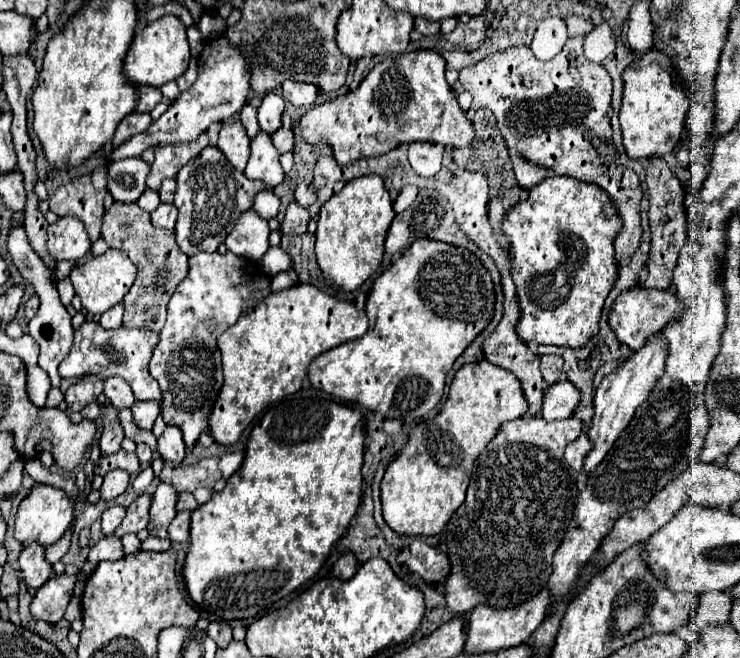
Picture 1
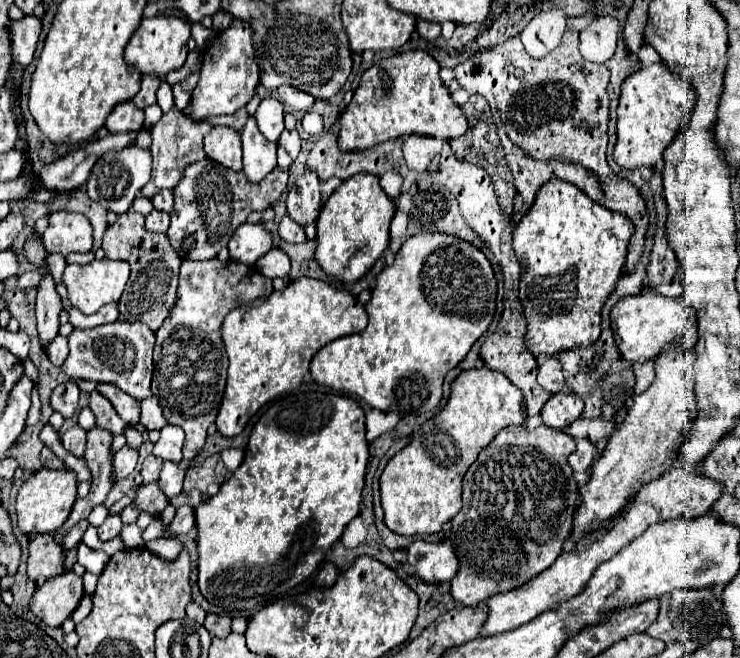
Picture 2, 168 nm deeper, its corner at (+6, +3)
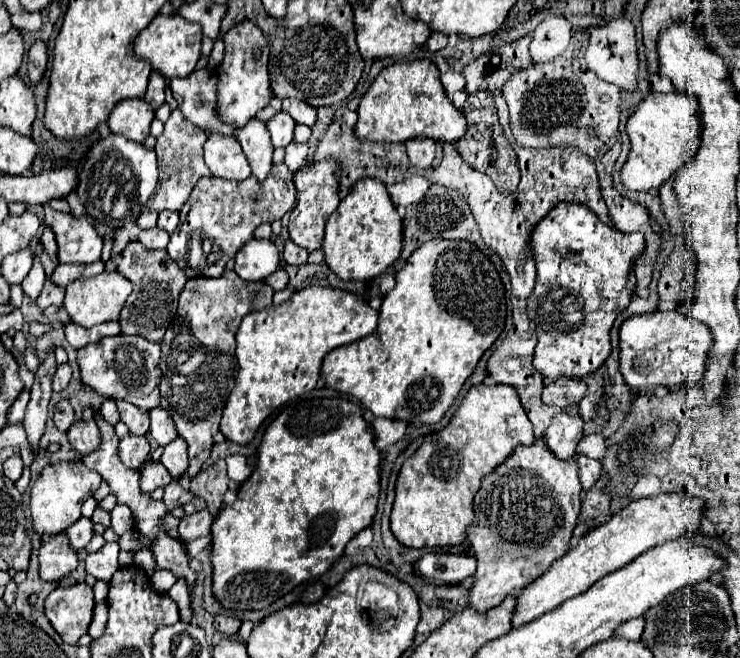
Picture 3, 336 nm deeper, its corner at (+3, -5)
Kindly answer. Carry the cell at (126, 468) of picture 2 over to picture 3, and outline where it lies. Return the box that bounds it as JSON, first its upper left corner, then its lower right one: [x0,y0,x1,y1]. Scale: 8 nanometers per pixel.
[119,435,149,471]

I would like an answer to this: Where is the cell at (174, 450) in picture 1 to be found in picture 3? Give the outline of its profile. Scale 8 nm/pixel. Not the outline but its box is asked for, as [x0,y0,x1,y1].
[161,437,187,479]

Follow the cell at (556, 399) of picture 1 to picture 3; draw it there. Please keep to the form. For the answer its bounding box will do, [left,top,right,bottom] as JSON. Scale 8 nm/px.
[545,413,583,459]

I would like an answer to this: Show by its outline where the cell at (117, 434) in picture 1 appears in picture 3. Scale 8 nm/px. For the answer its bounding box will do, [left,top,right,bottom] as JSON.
[99,399,119,427]

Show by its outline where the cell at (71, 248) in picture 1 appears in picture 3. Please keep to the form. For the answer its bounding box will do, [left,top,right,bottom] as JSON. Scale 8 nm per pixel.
[45,205,103,263]

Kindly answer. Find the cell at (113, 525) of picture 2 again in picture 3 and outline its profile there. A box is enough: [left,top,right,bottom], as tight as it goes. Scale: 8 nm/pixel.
[85,543,119,581]

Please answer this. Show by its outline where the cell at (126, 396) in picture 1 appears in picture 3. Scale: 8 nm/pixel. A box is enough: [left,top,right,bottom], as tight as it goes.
[115,401,149,435]

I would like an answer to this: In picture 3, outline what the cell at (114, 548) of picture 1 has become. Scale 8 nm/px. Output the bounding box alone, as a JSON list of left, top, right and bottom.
[141,461,173,493]

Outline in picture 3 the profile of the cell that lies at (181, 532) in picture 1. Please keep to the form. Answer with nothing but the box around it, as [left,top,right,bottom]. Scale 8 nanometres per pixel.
[179,509,213,541]

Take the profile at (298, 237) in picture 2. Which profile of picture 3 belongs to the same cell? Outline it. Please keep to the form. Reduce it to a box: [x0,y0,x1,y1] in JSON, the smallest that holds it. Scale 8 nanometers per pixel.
[283,239,309,265]

